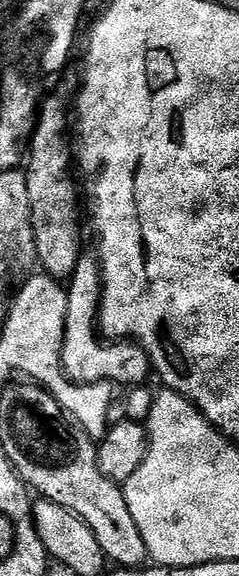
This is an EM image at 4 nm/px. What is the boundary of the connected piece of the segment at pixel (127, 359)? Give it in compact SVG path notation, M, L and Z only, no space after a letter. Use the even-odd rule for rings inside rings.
M80 279L73 280L67 286L68 310L66 311L66 331L62 343L62 367L64 374L79 385L93 385L99 381L110 381L113 386L140 387L153 372L152 360L148 352L135 340L120 339L115 343L99 345L88 330L88 317L84 314L84 285Z

